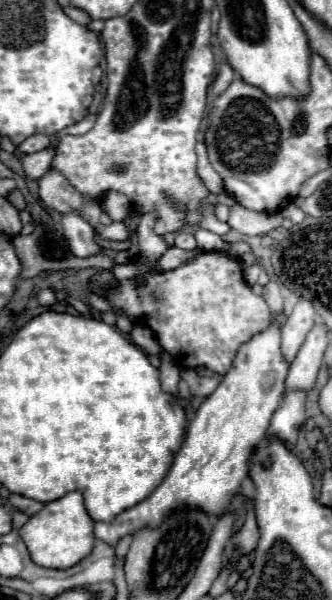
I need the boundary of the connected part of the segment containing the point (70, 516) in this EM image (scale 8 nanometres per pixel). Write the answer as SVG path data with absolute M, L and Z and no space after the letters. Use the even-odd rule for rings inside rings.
M69 492L63 498L45 504L41 512L33 514L27 520L27 524L21 528L21 538L27 544L27 548L31 552L31 560L37 566L65 570L65 568L79 564L93 550L93 544L95 544L93 524L95 522L89 518L89 514L85 510L83 494Z

